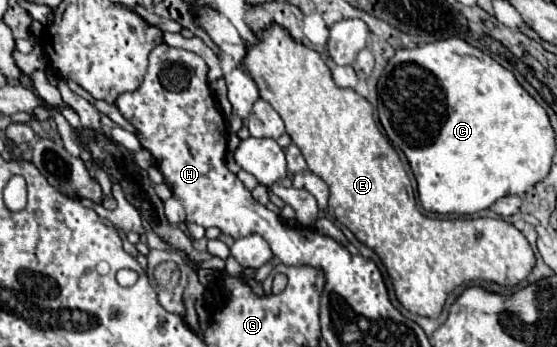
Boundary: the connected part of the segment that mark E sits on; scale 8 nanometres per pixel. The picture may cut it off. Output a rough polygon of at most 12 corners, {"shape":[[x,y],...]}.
{"shape":[[273,24],[243,60],[405,310],[535,268],[503,218],[423,216],[373,106]]}

